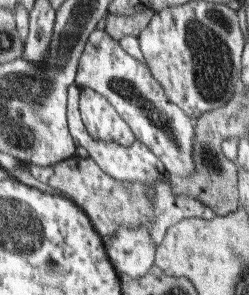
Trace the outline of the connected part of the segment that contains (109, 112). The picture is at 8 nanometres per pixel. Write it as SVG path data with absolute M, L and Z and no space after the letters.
M80 88L79 111L83 125L94 140L114 142L127 147L137 140L129 124L114 106L94 89Z

